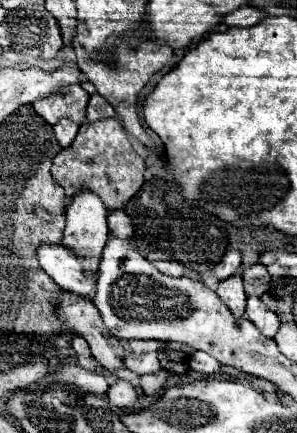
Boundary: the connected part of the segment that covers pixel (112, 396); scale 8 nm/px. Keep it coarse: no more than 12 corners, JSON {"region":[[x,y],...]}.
{"region":[[127,380],[109,386],[111,406],[133,408],[137,388]]}

